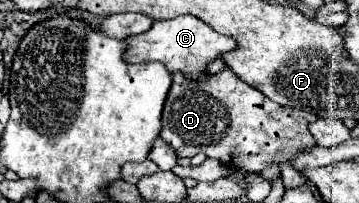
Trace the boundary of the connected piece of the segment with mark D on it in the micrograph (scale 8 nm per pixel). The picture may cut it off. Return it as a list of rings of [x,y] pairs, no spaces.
[[[225,68],[219,74],[205,74],[199,80],[173,74],[159,136],[177,152],[177,158],[193,158],[203,152],[207,158],[215,158],[229,168],[261,172],[271,162],[283,162],[293,158],[299,150],[315,146],[307,128],[315,120],[317,116],[305,110],[269,100],[257,88],[241,82],[233,70]]]

